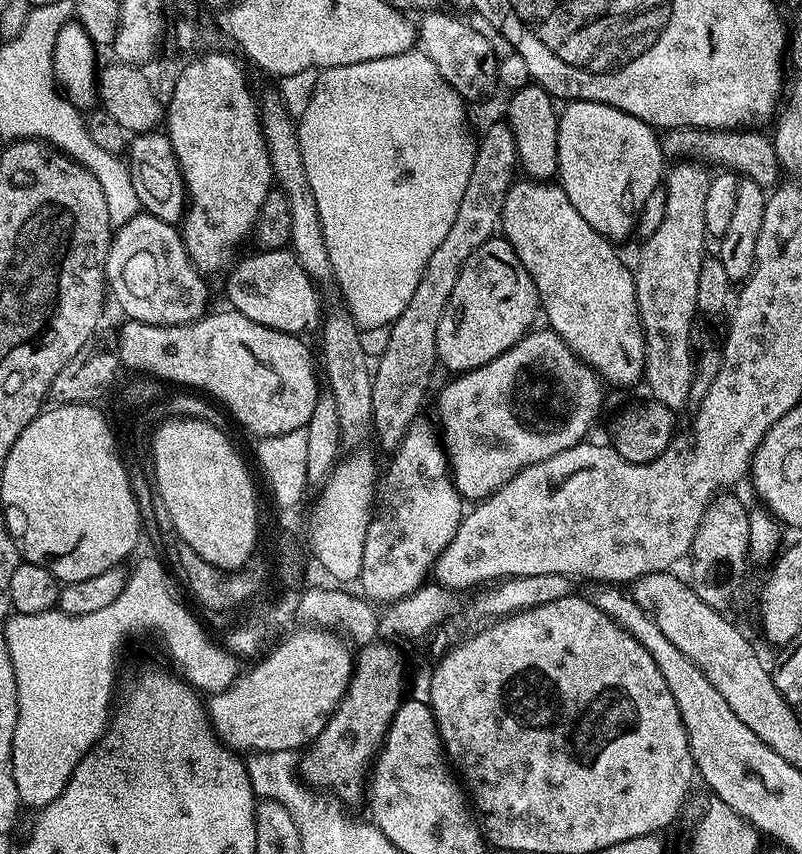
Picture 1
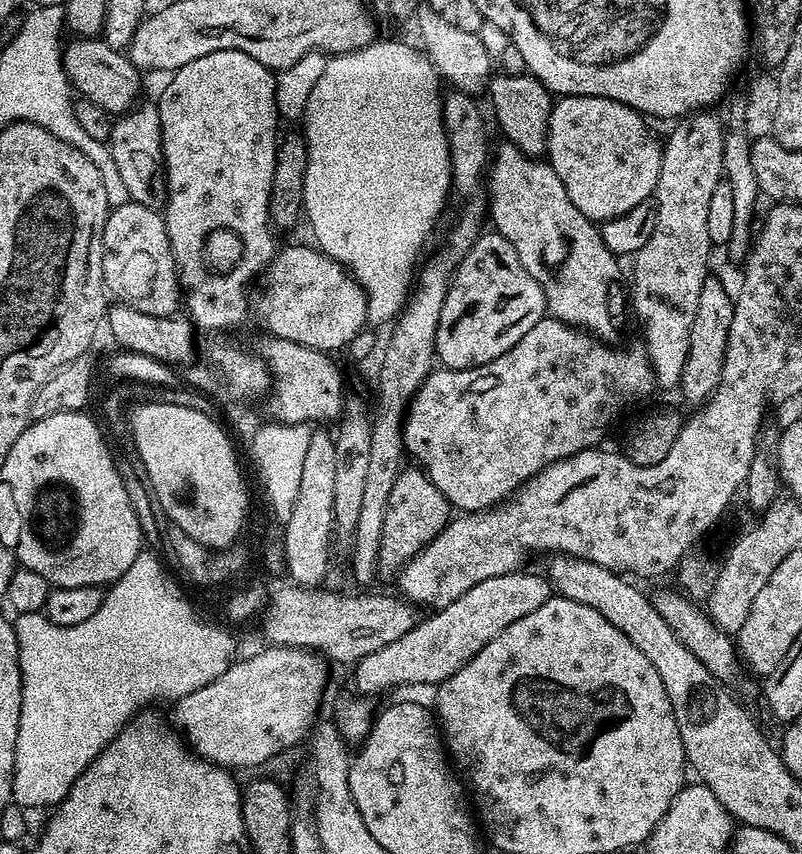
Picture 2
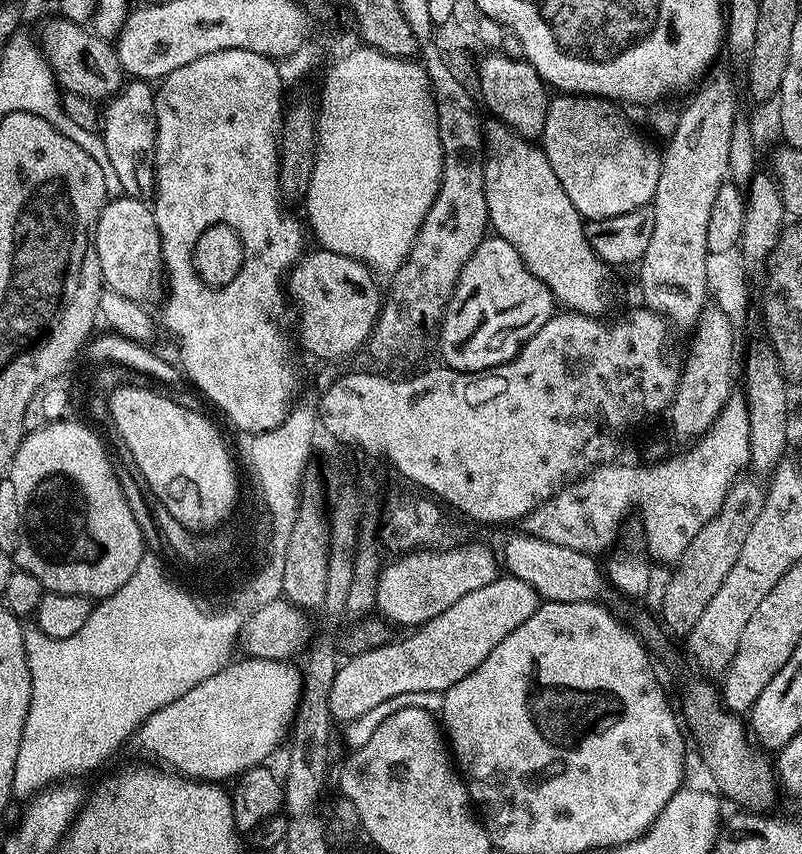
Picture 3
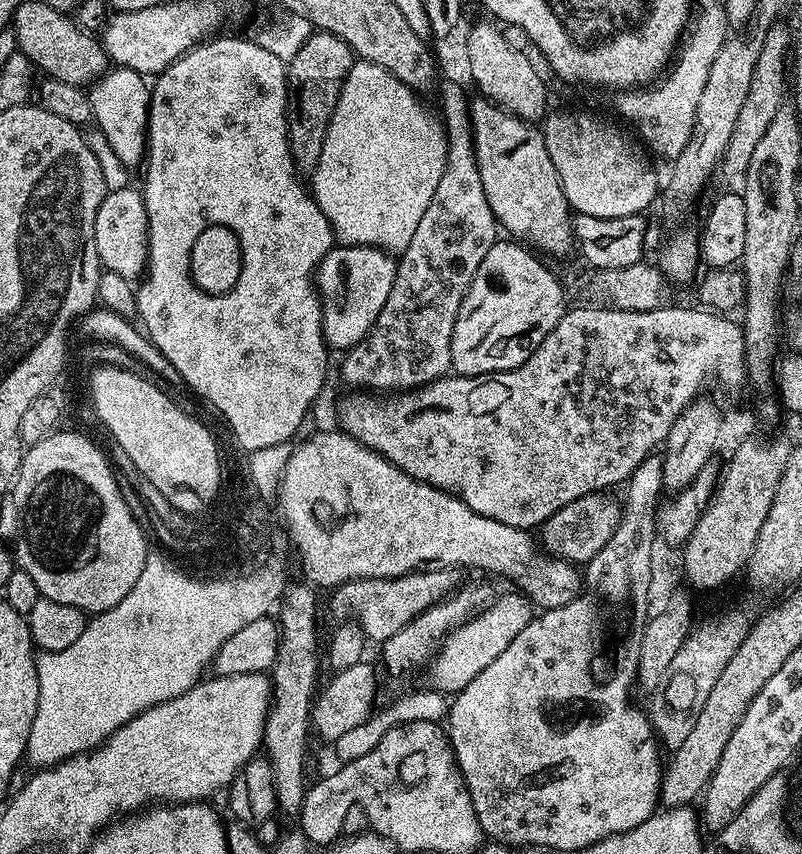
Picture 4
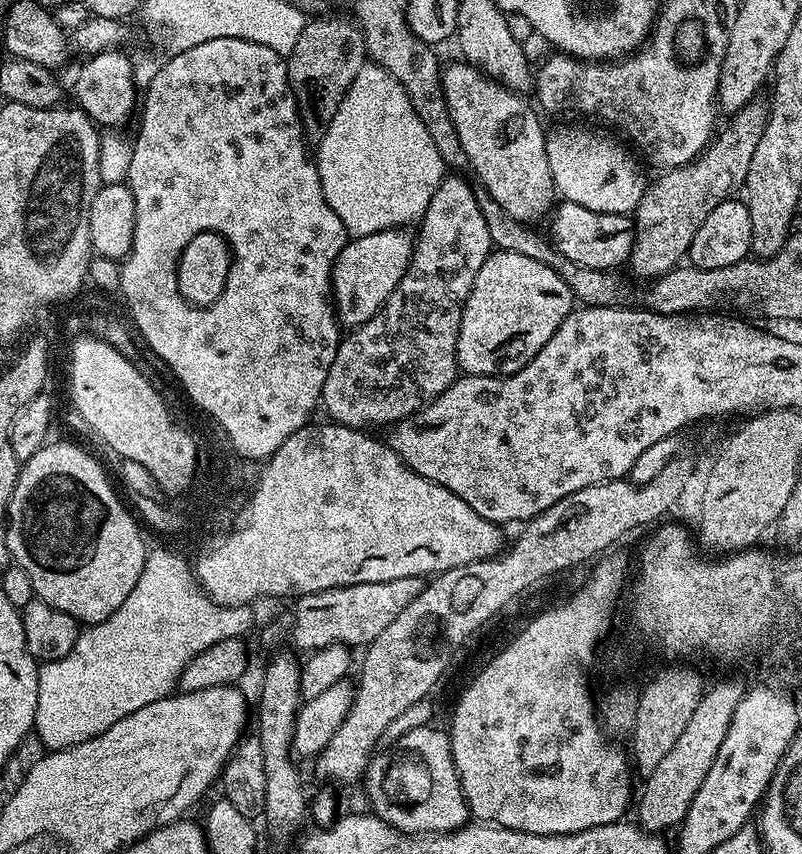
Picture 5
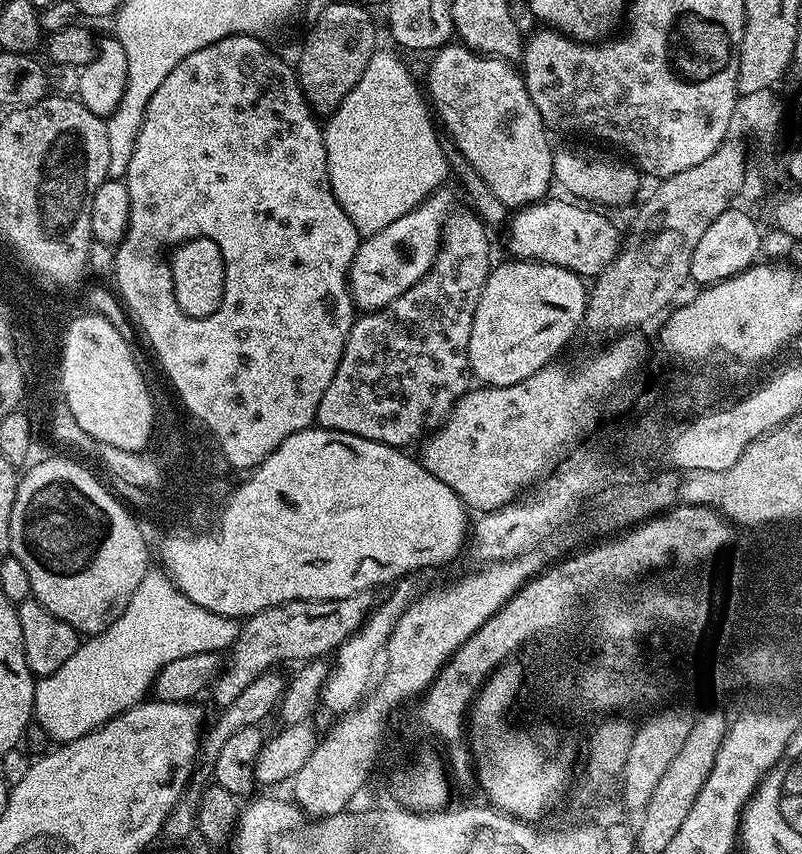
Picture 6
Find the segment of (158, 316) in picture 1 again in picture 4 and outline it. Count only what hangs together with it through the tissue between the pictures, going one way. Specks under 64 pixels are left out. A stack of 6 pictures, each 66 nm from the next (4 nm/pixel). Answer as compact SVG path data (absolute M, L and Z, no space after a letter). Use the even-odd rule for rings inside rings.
M134 188L105 191L94 222L94 242L103 271L120 274L129 282L143 277L148 266L148 219L144 197Z

